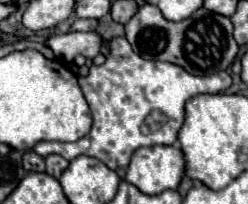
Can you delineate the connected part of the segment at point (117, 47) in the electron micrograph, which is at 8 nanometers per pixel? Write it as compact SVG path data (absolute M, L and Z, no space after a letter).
M126 37L110 41L110 53L102 65L92 65L88 77L80 77L80 87L90 105L94 123L92 131L74 141L40 141L34 151L42 157L50 153L62 155L72 161L80 155L96 157L110 169L128 167L130 155L140 147L150 145L172 145L178 139L178 131L184 123L184 105L188 99L200 93L220 93L232 85L226 71L214 73L212 77L196 77L180 65L166 61L148 61L132 51Z

